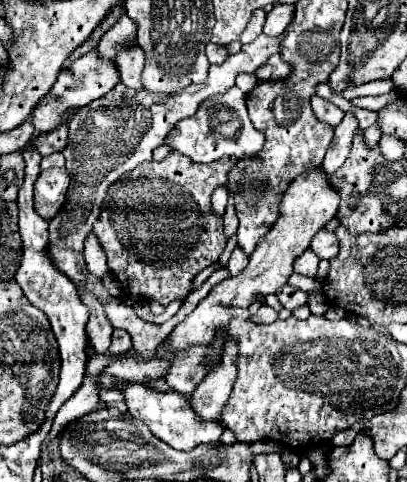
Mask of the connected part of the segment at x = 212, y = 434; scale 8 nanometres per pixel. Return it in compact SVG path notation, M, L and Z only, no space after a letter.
M120 386L120 392L124 392L124 396L126 396L128 412L134 418L140 418L156 438L170 444L172 448L182 450L182 452L190 452L198 444L220 442L220 436L224 432L224 426L220 424L220 420L212 420L212 422L200 420L192 408L188 394L158 392L148 386Z

